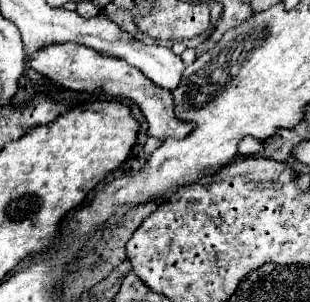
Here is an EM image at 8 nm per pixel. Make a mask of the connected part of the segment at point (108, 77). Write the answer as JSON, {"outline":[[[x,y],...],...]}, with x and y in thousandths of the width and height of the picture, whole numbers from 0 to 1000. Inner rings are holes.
{"outline":[[[219,139],[219,146],[135,159],[129,179],[97,199],[97,219],[123,245],[181,272],[187,285],[239,298],[239,305],[394,318],[394,325],[432,331],[477,397],[477,444],[497,457],[516,457],[516,464],[529,464],[529,457],[600,457],[626,430],[619,404],[587,404],[561,377],[555,305],[523,298],[516,285],[484,272],[484,258],[471,258],[445,225],[419,219],[413,205],[400,205],[387,192],[342,192],[284,152]]]}

